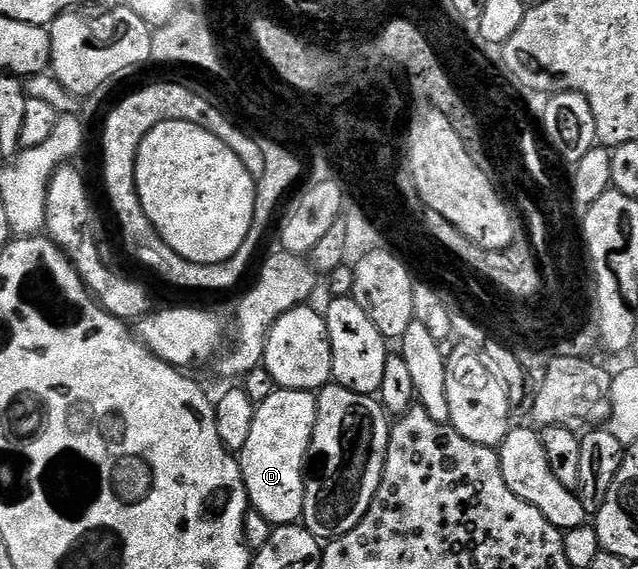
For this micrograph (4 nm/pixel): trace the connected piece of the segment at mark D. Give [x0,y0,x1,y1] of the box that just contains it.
[238,389,316,527]

